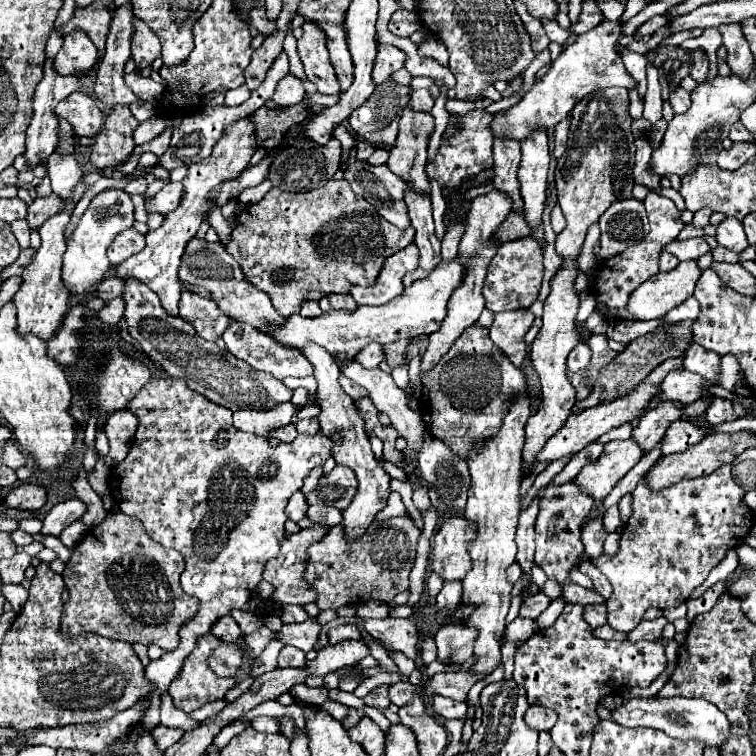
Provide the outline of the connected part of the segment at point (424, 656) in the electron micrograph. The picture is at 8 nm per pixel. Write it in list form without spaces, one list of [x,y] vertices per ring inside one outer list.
[[[425,638],[423,646],[421,646],[421,660],[423,664],[429,664],[433,660],[437,660],[437,646],[433,642],[433,638]]]

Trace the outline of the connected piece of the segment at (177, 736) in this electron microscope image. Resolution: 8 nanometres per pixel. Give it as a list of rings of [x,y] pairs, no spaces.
[[[157,726],[151,734],[153,734],[157,746],[161,746],[161,750],[167,750],[175,742],[179,742],[185,732],[183,730],[175,730],[175,728],[167,728],[167,726]]]

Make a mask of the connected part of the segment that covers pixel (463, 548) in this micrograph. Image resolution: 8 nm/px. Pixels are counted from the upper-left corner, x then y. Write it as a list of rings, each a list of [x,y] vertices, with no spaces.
[[[449,516],[433,538],[431,572],[443,580],[463,580],[471,566],[469,542],[477,536],[477,524],[463,516]]]

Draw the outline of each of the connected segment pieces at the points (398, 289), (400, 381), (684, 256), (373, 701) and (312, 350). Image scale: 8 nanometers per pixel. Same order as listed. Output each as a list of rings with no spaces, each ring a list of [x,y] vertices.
[[[411,244],[409,248],[399,250],[397,254],[385,260],[385,266],[375,286],[369,286],[369,288],[355,286],[351,296],[361,306],[363,304],[371,304],[371,306],[387,304],[403,292],[403,282],[401,282],[403,276],[409,272],[415,272],[417,266],[419,266],[419,254],[417,254],[417,248]]]
[[[409,362],[405,364],[405,366],[399,366],[399,368],[395,368],[393,372],[391,372],[391,376],[393,376],[393,380],[395,380],[395,384],[407,394],[407,388],[409,388],[409,378],[407,378],[407,368],[409,368]]]
[[[687,238],[687,240],[671,242],[665,250],[671,252],[673,256],[677,256],[679,260],[697,260],[699,256],[707,254],[711,248],[705,242],[705,238]]]
[[[385,684],[385,686],[379,686],[379,688],[375,688],[375,690],[371,690],[369,692],[369,696],[365,696],[363,698],[363,702],[367,704],[367,706],[373,706],[373,708],[377,708],[379,712],[383,712],[385,708],[389,708],[389,686]]]
[[[307,342],[301,348],[299,346],[287,346],[287,348],[299,350],[313,364],[313,376],[315,376],[315,380],[319,384],[319,388],[317,388],[317,406],[321,408],[321,414],[319,414],[321,434],[325,434],[327,438],[331,438],[335,434],[341,436],[341,442],[331,448],[331,454],[333,454],[337,464],[343,464],[343,466],[351,468],[355,472],[357,480],[359,480],[357,494],[355,494],[353,502],[349,504],[349,508],[343,512],[343,524],[345,524],[347,540],[357,540],[357,536],[361,536],[367,530],[367,526],[373,522],[377,512],[381,512],[385,508],[389,492],[391,492],[391,488],[389,488],[391,476],[381,466],[377,466],[377,462],[375,462],[375,454],[371,450],[363,418],[357,412],[355,402],[341,390],[341,384],[337,382],[339,368],[337,368],[333,356],[325,348],[315,344],[315,342]]]

